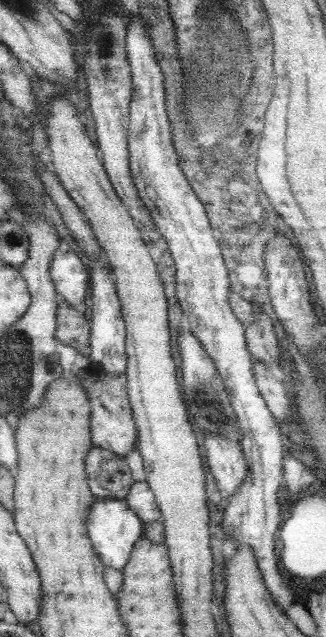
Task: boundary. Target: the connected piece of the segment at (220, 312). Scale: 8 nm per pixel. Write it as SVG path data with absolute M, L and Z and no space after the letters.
M128 18L124 49L132 84L126 143L133 189L153 221L157 235L167 243L166 251L171 255L175 267L175 297L182 314L188 318L190 333L201 343L223 381L236 418L238 447L246 460L247 472L237 490L228 496L220 526L232 541L252 550L265 588L284 612L284 608L291 604L291 592L281 580L275 548L275 536L281 523L281 508L275 492L282 483L283 435L279 433L277 420L267 410L254 385L252 356L246 349L244 326L235 318L227 303L230 291L228 269L220 253L219 239L209 225L201 202L179 169L164 105L162 72L155 60L146 24L140 18Z

